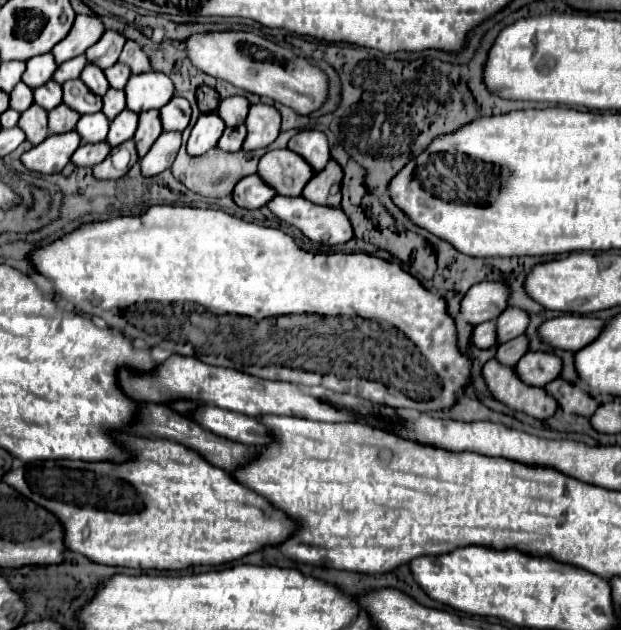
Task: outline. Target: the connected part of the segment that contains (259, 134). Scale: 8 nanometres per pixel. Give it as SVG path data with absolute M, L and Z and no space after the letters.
M253 104L245 124L247 124L247 140L243 144L243 150L267 148L279 134L281 114L275 106Z

